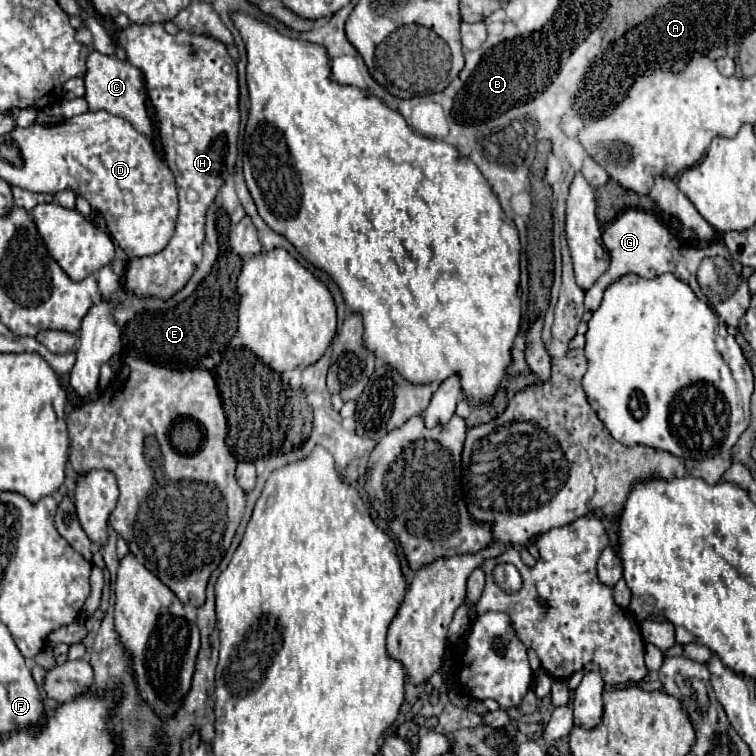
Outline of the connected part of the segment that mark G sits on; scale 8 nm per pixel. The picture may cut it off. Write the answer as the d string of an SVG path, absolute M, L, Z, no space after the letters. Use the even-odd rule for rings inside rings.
M629 209L629 211L621 213L615 221L611 221L607 225L607 229L603 231L603 243L609 249L611 265L595 281L595 285L589 291L585 291L585 307L589 311L595 311L601 305L605 289L611 283L615 283L617 279L621 279L623 275L635 273L643 279L653 279L653 277L669 271L669 273L673 273L675 277L681 279L681 267L695 267L695 271L697 271L697 265L703 257L715 257L715 255L727 257L725 245L721 245L721 243L709 245L709 247L705 247L705 251L695 251L695 247L691 247L685 241L679 241L677 237L673 237L653 213L641 211L641 209ZM693 255L701 255L701 257L693 257ZM665 265L669 265L669 267L665 267Z

